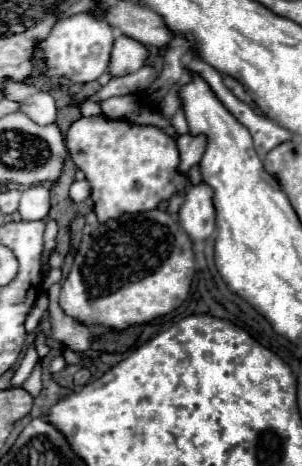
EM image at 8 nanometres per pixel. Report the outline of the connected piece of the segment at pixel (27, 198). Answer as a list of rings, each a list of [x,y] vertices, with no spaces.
[[[41,184],[25,188],[21,194],[21,202],[19,202],[21,220],[25,222],[45,220],[47,212],[49,212],[49,190]]]

